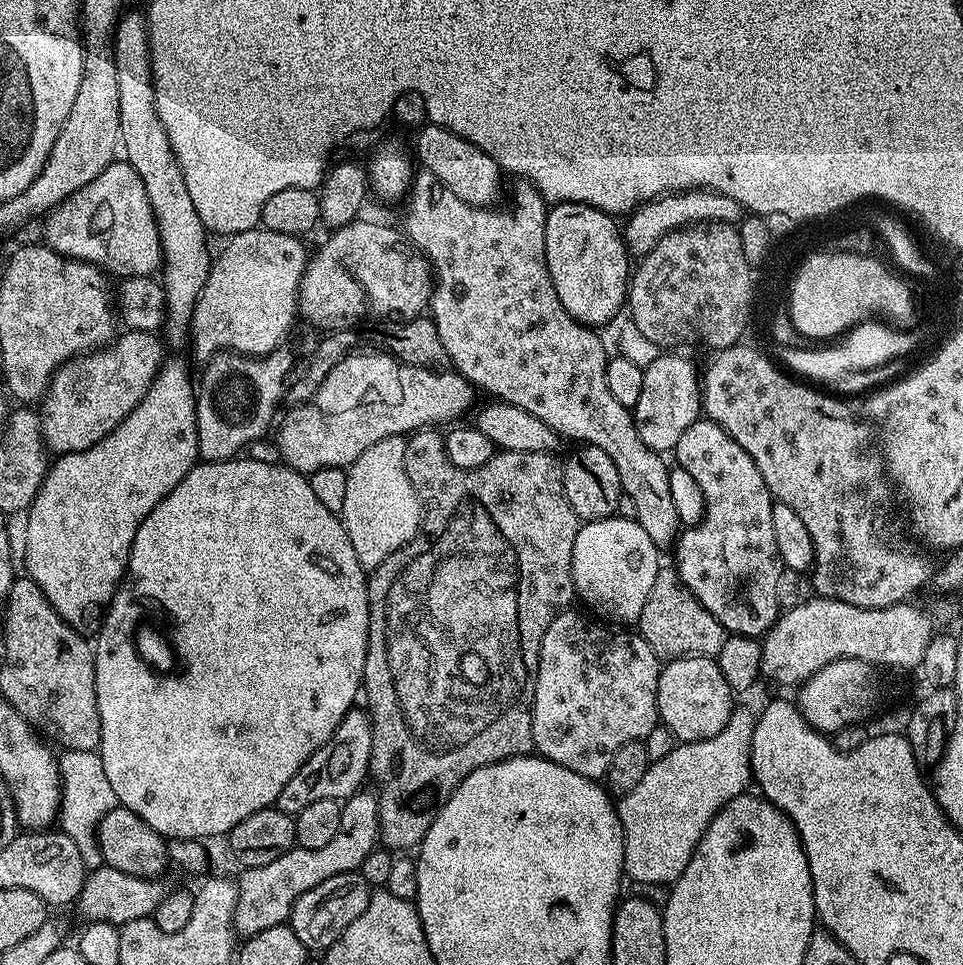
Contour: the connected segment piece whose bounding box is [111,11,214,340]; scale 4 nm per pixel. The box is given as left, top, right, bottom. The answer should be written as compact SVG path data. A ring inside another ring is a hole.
M125 11L116 22L116 35L111 43L112 60L116 63L118 74L118 98L120 99L120 144L123 159L142 178L142 186L146 186L146 198L150 198L150 210L156 219L160 231L160 251L162 253L162 283L168 318L166 333L172 340L185 339L190 328L192 311L196 305L196 297L201 286L206 282L208 272L212 268L213 253L208 253L209 233L202 218L198 218L198 210L194 210L194 201L190 199L190 190L186 190L186 178L182 178L182 166L178 166L178 158L170 146L170 138L162 126L162 118L158 118L156 95L152 85L152 51L148 45L148 21L145 13Z

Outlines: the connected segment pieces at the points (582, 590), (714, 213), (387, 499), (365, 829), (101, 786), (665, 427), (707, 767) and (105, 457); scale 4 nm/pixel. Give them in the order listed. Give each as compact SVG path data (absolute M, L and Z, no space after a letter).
M617 514L608 516L604 520L581 523L578 534L574 538L572 555L572 581L576 587L576 596L584 599L593 608L591 611L597 617L613 625L635 625L642 614L642 606L646 606L646 598L650 598L654 578L658 578L658 570L662 566L660 556L662 556L661 549L656 548L654 542L650 542L646 530L642 530L642 526L636 520L627 520Z
M693 188L686 192L670 192L666 196L657 196L640 205L627 217L628 225L623 225L624 242L633 257L643 258L665 234L675 228L684 228L688 224L703 224L706 220L717 220L723 224L739 225L742 209L734 198L726 198L726 194L709 192L706 188Z
M404 436L382 438L382 442L374 442L366 454L359 456L346 469L346 502L339 515L344 521L344 529L350 538L350 546L354 546L354 554L358 554L358 562L362 562L365 570L382 566L390 554L402 550L402 546L410 543L420 533L422 509L420 499L410 486L410 478L406 478L406 439Z
M368 791L355 792L349 800L343 801L340 829L326 846L318 846L318 850L297 846L282 854L282 858L266 862L266 866L245 868L239 873L232 923L241 937L247 938L262 930L270 930L270 926L285 923L292 915L294 902L298 902L306 890L314 890L314 886L326 882L326 878L360 869L366 854L370 854L380 840L380 802L375 791Z
M64 750L59 753L58 763L60 769L59 831L65 832L74 841L74 846L78 846L78 854L82 854L85 869L99 868L104 864L104 859L96 832L100 829L102 818L106 818L110 810L118 807L114 790L106 779L106 769L102 767L102 758L99 751Z
M661 354L646 366L642 378L642 395L634 409L638 438L652 452L668 454L675 449L678 438L702 416L702 376L684 356Z
M733 707L732 717L714 738L677 743L666 758L651 761L638 786L619 797L624 835L624 874L643 886L671 886L690 866L690 858L722 806L749 791L752 739L757 713Z
M165 362L152 379L146 395L113 432L86 450L65 452L51 461L42 486L26 513L24 564L28 567L25 568L27 576L76 632L95 634L100 631L108 604L128 567L128 552L138 526L198 462L197 395L187 366L180 362Z

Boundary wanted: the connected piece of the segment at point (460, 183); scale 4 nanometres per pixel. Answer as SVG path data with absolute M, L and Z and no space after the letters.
M433 124L423 125L417 132L414 156L425 171L434 174L448 190L468 205L491 207L499 201L502 169L481 148L466 142L447 128Z

